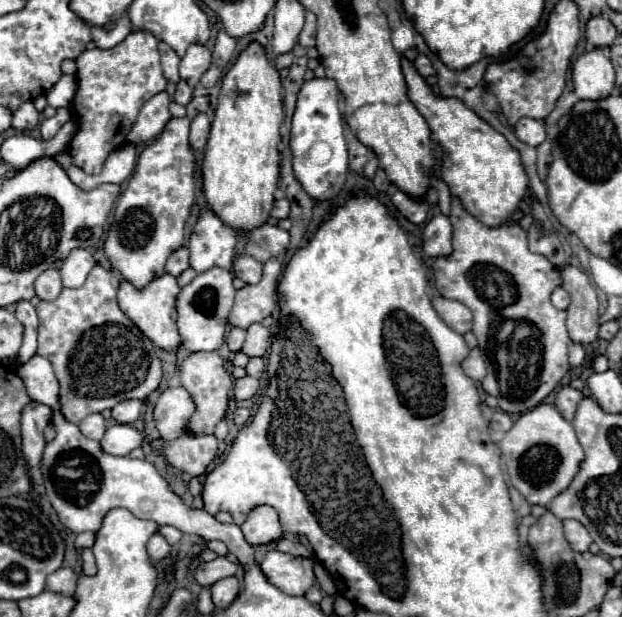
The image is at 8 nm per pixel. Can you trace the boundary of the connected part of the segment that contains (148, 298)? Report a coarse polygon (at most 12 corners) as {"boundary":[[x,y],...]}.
{"boundary":[[169,273],[145,289],[123,279],[121,311],[157,347],[181,345],[175,295]]}

